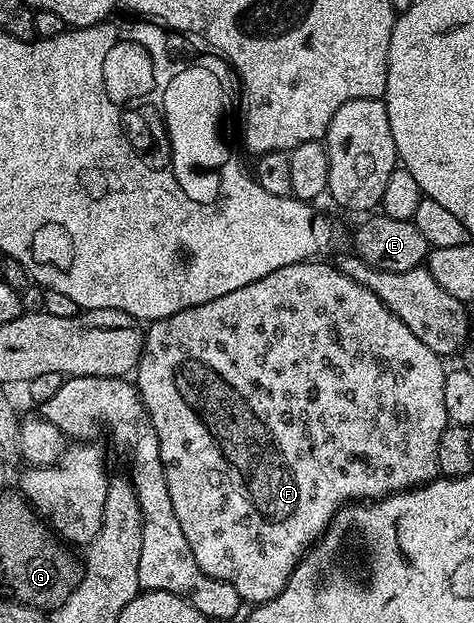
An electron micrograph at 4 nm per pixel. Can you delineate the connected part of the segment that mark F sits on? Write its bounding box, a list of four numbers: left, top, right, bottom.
[133,261,449,605]

